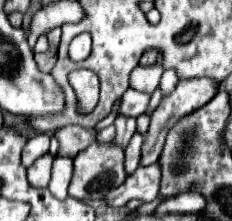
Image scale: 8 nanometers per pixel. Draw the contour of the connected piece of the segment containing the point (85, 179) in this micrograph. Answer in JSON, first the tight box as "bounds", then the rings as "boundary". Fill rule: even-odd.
{"bounds":[68,142,126,200],"boundary":[[[94,142],[74,158],[74,176],[68,194],[78,200],[102,200],[112,188],[118,188],[126,180],[124,170],[124,148],[116,148],[112,142]]]}

